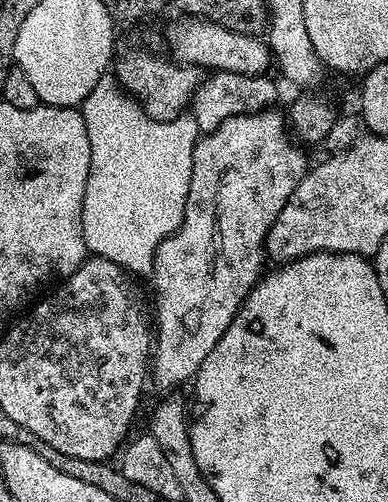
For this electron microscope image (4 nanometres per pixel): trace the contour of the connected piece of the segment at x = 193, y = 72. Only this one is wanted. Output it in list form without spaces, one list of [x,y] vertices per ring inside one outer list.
[[[129,43],[126,47],[118,46],[111,64],[115,78],[132,98],[140,103],[143,110],[153,119],[162,119],[168,123],[179,117],[192,104],[197,86],[202,83],[203,71],[200,67],[188,67],[186,63],[178,63],[168,54],[160,55],[149,47],[140,47],[137,43]]]

